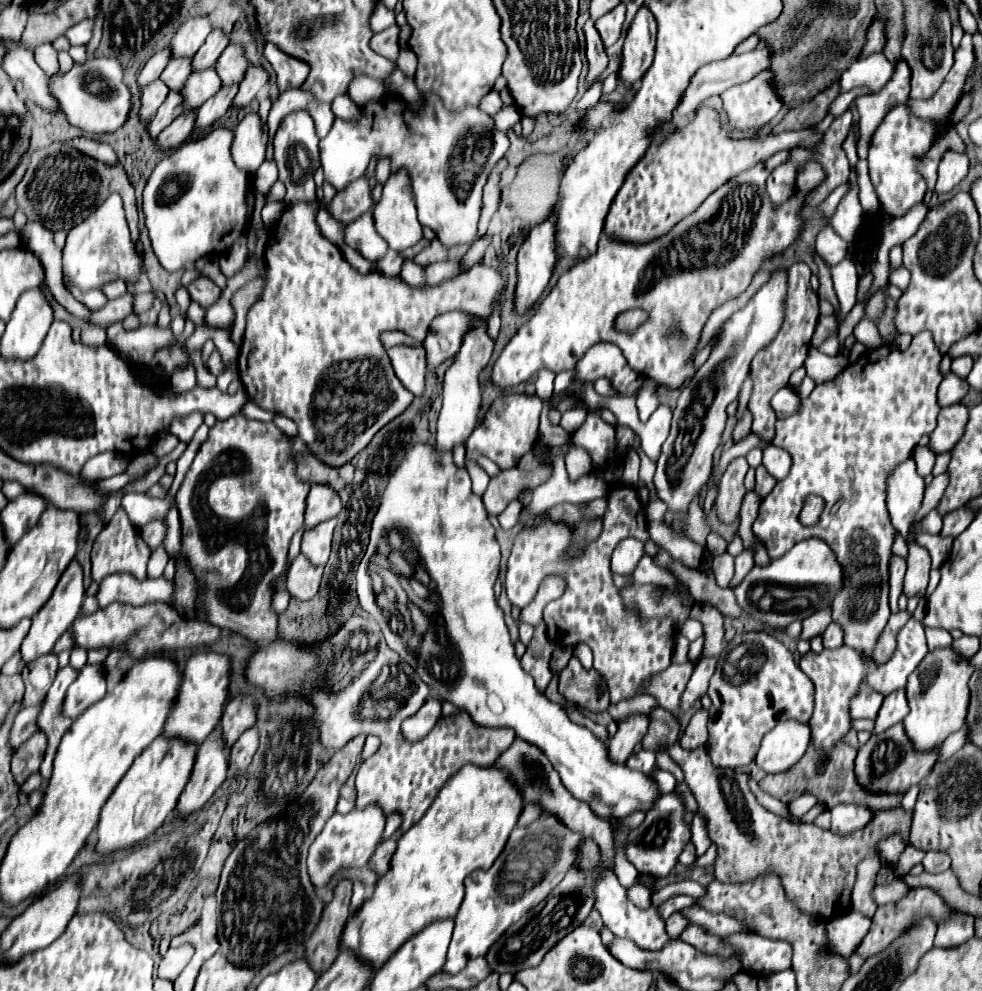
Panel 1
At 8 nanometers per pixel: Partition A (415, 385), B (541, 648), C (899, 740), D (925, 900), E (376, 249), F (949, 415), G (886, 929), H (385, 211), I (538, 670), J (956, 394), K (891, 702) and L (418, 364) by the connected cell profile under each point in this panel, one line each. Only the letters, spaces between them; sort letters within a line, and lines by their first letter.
A L
B I
C
D G
E
F
H
J
K

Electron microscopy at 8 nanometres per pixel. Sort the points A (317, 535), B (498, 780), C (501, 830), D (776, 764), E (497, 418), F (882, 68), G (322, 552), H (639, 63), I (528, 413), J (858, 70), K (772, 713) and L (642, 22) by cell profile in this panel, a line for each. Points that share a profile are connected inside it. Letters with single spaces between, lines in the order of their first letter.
A G
B C
D
E I
F J
H L
K

